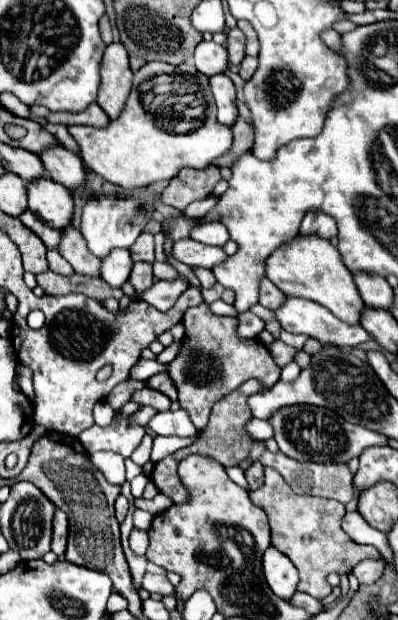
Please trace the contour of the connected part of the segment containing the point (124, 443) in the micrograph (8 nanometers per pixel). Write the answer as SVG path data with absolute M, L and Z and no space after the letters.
M117 410L109 426L91 426L79 436L79 440L87 452L109 450L121 454L123 458L129 458L145 436L143 426L129 424L129 422L131 416L123 416L121 410Z

